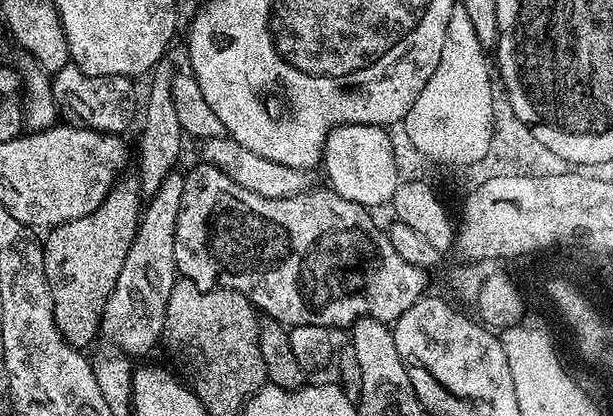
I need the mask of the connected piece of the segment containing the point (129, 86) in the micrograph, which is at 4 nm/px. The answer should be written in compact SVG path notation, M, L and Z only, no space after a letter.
M72 63L65 65L59 73L53 74L53 84L56 86L54 91L54 102L63 114L66 113L71 122L77 123L83 129L94 129L98 133L112 133L115 135L125 134L125 129L129 127L130 120L135 120L136 109L134 113L134 84L135 82L128 77L120 75L112 75L111 77L89 77L84 75L84 71L80 71L80 67L76 67Z

